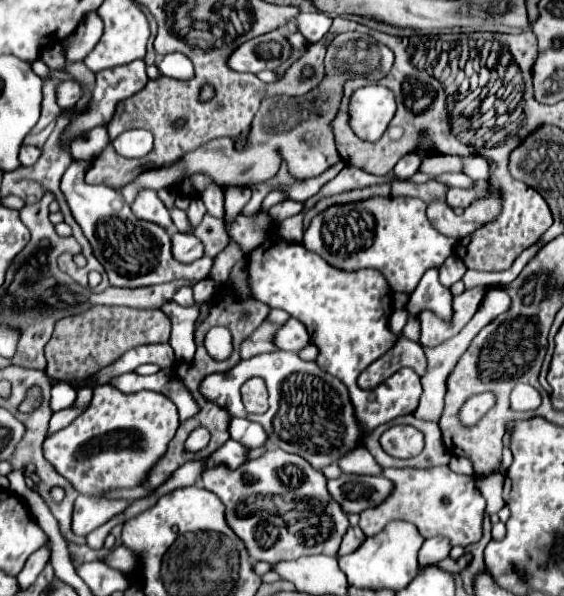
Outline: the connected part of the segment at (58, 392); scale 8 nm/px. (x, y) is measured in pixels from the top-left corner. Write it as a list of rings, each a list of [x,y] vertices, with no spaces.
[[[56,381],[52,385],[52,399],[50,399],[52,411],[70,407],[74,403],[74,399],[76,399],[76,389],[68,381]]]

